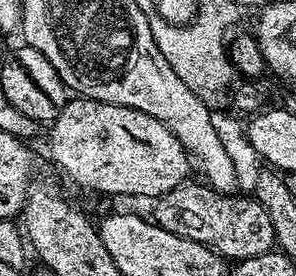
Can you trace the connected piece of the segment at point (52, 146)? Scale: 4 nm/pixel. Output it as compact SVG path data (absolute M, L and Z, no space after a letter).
M84 98L70 99L49 132L49 156L81 188L106 192L109 196L150 196L156 198L181 187L190 179L191 157L185 147L157 118L127 106Z

